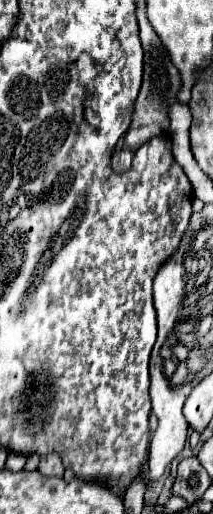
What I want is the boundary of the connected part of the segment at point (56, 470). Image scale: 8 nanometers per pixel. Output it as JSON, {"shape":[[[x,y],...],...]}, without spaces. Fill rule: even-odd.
{"shape":[[[47,454],[41,458],[41,464],[37,468],[43,476],[63,476],[63,462],[61,462],[61,456],[57,454]]]}

